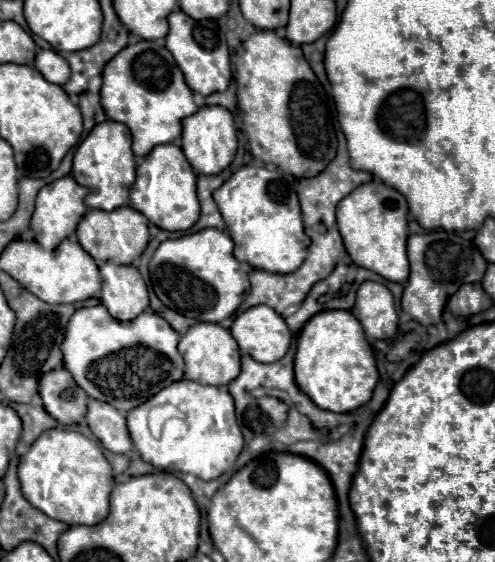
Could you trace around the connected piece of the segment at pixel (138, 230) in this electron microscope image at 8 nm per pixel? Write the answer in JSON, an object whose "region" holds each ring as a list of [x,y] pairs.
{"region":[[[120,207],[114,211],[88,211],[76,229],[76,237],[80,245],[96,261],[112,261],[116,265],[130,265],[134,259],[138,259],[144,253],[150,241],[148,219],[132,207]]]}

